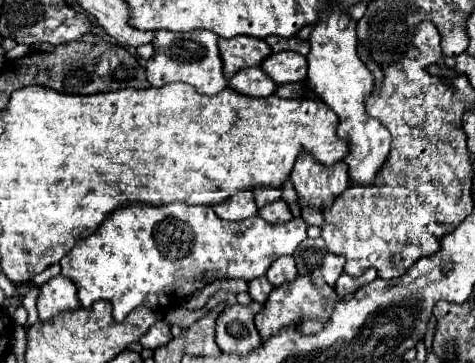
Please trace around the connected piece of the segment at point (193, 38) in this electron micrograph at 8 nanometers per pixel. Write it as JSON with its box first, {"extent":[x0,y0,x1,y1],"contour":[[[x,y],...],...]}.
{"extent":[147,30,227,96],"contour":[[[193,30],[193,32],[155,32],[153,38],[153,56],[147,60],[147,80],[151,86],[159,88],[171,82],[185,82],[193,86],[199,94],[213,96],[227,88],[227,80],[223,76],[223,62],[217,48],[217,36],[213,32]]]}

